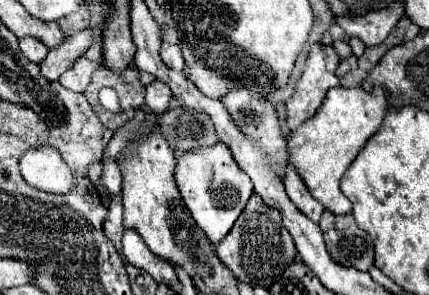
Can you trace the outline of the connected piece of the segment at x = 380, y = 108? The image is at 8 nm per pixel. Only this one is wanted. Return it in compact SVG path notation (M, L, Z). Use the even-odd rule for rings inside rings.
M339 85L327 91L325 101L311 119L291 131L287 139L291 165L307 185L309 193L333 215L351 213L351 201L339 189L341 175L357 157L367 139L381 127L387 109L387 99L379 87L375 87L373 93L367 93L361 87L345 89Z

